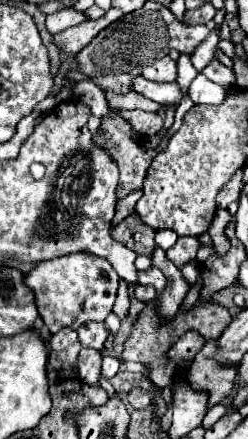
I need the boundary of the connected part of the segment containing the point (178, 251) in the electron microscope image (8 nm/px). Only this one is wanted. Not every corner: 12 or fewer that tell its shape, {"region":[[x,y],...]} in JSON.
{"region":[[180,237],[166,257],[180,269],[196,257],[196,237]]}

